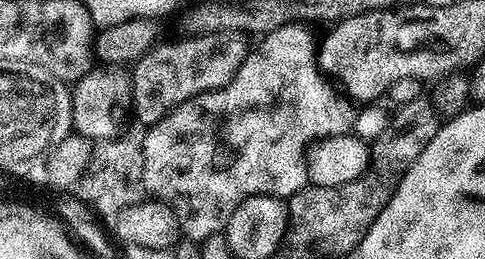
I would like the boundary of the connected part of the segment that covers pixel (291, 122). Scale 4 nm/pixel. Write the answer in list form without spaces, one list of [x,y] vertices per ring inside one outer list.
[[[303,22],[287,23],[263,36],[244,64],[224,87],[187,99],[147,128],[142,135],[144,190],[165,203],[178,217],[181,236],[203,241],[225,230],[230,215],[246,198],[274,195],[287,200],[309,182],[305,154],[315,140],[349,134],[356,126],[358,107],[347,94],[335,91],[318,62],[318,39]]]

